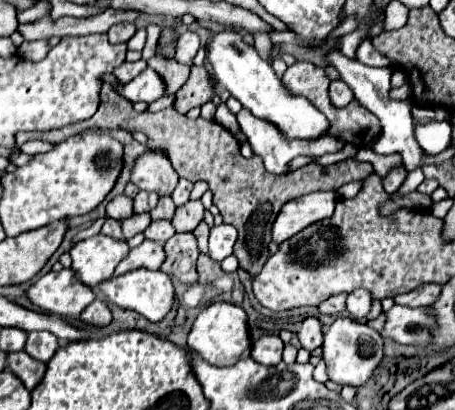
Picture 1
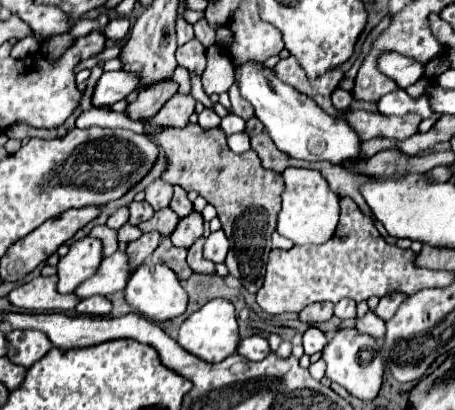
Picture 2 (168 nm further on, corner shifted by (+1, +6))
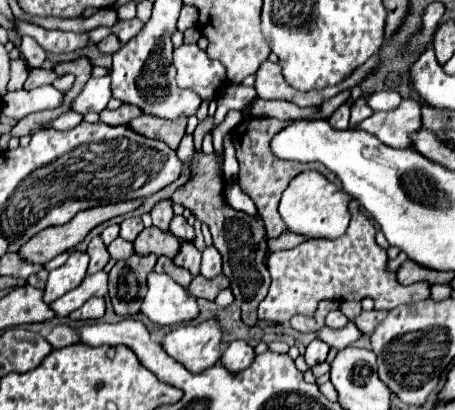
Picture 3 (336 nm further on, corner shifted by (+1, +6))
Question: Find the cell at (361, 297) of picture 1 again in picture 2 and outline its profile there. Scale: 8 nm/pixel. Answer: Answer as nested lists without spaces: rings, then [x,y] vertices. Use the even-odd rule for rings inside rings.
[[[340,300],[340,302],[334,306],[334,316],[340,318],[340,320],[356,318],[356,304],[354,304],[352,300]]]

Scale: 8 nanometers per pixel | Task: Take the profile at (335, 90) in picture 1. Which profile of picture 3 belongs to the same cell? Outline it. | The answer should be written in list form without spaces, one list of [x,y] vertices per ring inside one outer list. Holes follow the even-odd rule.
[[[344,102],[344,104],[330,116],[328,122],[330,122],[334,128],[344,130],[344,128],[348,128],[348,120],[350,120],[350,104]]]

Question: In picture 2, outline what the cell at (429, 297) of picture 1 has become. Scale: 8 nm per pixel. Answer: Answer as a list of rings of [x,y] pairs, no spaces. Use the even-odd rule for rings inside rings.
[[[394,292],[394,294],[390,294],[390,296],[380,298],[380,302],[378,302],[378,306],[376,306],[374,314],[376,314],[378,318],[382,318],[384,322],[386,322],[386,320],[390,320],[390,318],[394,316],[394,312],[398,310],[398,304],[402,304],[402,300],[404,300],[404,298],[406,298],[406,296],[398,294],[398,292]]]

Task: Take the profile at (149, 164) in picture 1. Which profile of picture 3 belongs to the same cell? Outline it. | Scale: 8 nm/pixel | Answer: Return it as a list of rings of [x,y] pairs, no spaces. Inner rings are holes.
[[[164,198],[164,200],[156,202],[156,206],[150,212],[150,216],[154,220],[154,226],[158,226],[162,230],[168,230],[168,224],[172,220],[172,214],[174,212],[172,212],[172,200],[170,198]]]

